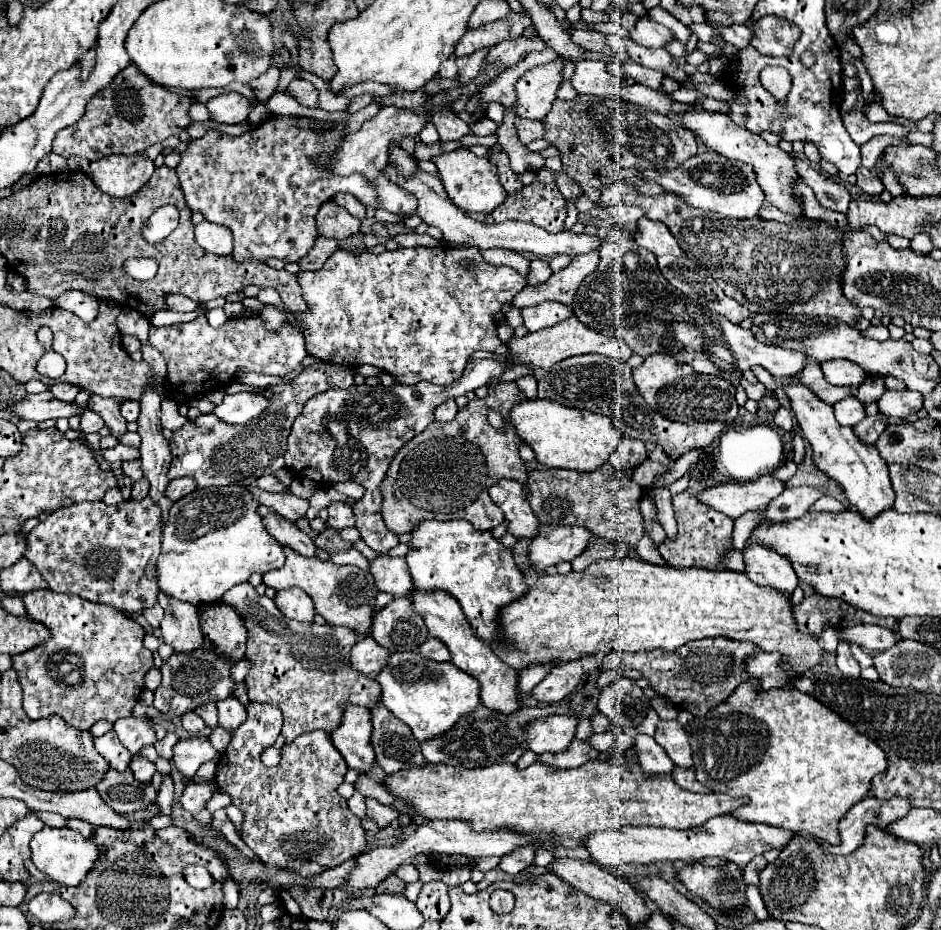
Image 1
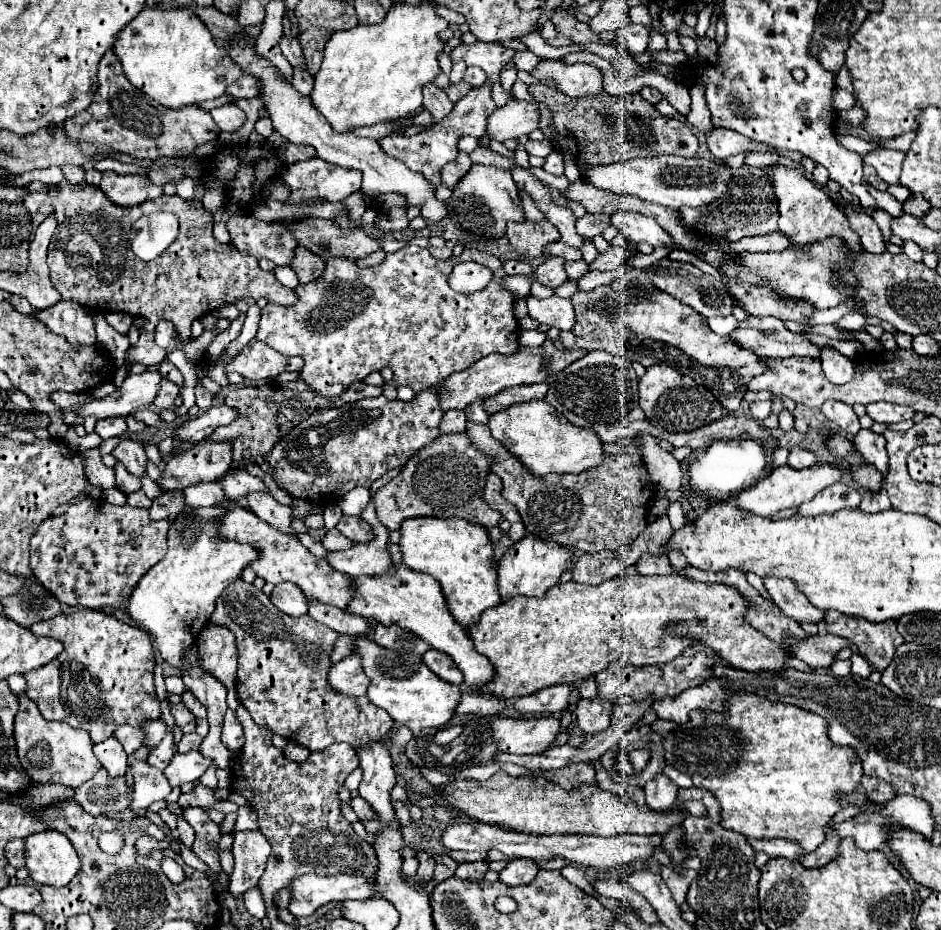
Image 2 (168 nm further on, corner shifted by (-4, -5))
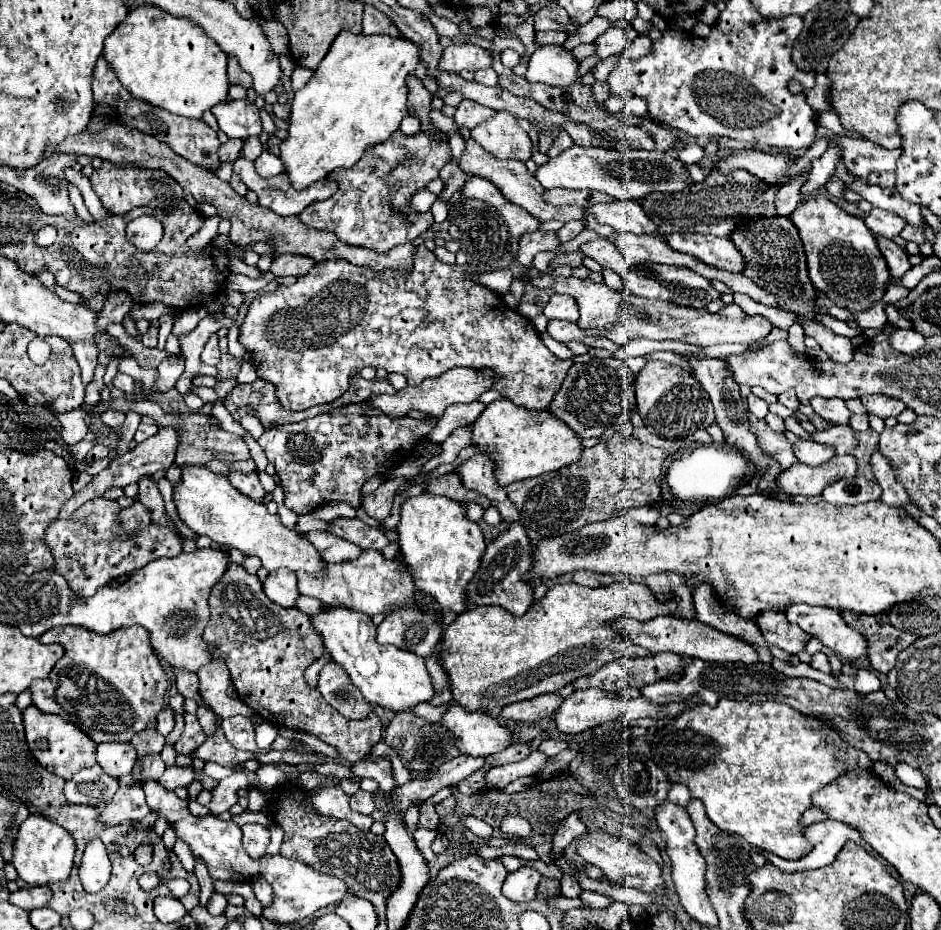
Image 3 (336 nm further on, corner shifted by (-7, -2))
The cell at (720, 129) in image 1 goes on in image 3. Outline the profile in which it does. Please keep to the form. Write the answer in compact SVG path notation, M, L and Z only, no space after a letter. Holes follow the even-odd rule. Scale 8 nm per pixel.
M807 200L789 218L799 228L807 254L809 276L819 292L851 312L867 310L883 298L891 274L877 246L877 238L869 234L863 218L847 214L831 200Z

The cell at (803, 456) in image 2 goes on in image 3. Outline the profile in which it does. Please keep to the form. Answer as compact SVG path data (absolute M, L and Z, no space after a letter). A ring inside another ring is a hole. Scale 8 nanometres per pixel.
M784 432L784 435L793 442L799 462L803 462L807 466L819 466L819 464L823 464L823 462L827 462L827 460L831 460L835 456L835 448L831 448L831 446L809 442L809 440L801 440L793 432Z

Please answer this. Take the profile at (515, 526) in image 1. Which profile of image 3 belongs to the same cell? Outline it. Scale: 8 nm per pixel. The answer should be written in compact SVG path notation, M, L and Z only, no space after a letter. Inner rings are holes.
M475 454L467 458L463 464L455 466L453 472L457 472L463 486L477 490L479 494L487 496L491 500L491 506L495 506L505 522L515 522L519 518L517 508L507 498L507 492L499 486L495 474L493 474L493 462L489 462L489 456Z

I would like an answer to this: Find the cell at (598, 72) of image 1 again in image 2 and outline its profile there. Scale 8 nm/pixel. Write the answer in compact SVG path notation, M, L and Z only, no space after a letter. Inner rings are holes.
M546 59L532 71L532 75L538 79L556 79L560 91L568 97L588 97L604 91L602 71L588 63L564 65L560 61Z

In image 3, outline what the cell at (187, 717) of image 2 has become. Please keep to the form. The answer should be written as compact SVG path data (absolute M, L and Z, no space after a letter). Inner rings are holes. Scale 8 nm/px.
M185 714L185 730L183 730L183 734L179 736L179 740L175 742L175 752L189 756L189 754L193 754L205 740L207 740L207 736L205 736L205 732L203 732L201 726L199 726L197 716Z

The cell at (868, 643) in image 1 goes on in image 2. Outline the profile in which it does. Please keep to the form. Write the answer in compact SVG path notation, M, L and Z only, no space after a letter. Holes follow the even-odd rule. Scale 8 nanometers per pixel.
M814 635L810 641L788 645L788 647L794 653L794 657L802 659L810 667L828 669L836 653L842 651L844 647L852 647L852 641L844 637L836 637L836 635Z

